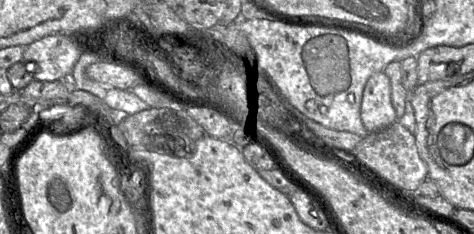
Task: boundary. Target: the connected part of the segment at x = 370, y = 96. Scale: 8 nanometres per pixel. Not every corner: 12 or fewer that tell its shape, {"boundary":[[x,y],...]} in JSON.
{"boundary":[[384,71],[365,85],[361,119],[369,133],[397,121]]}

